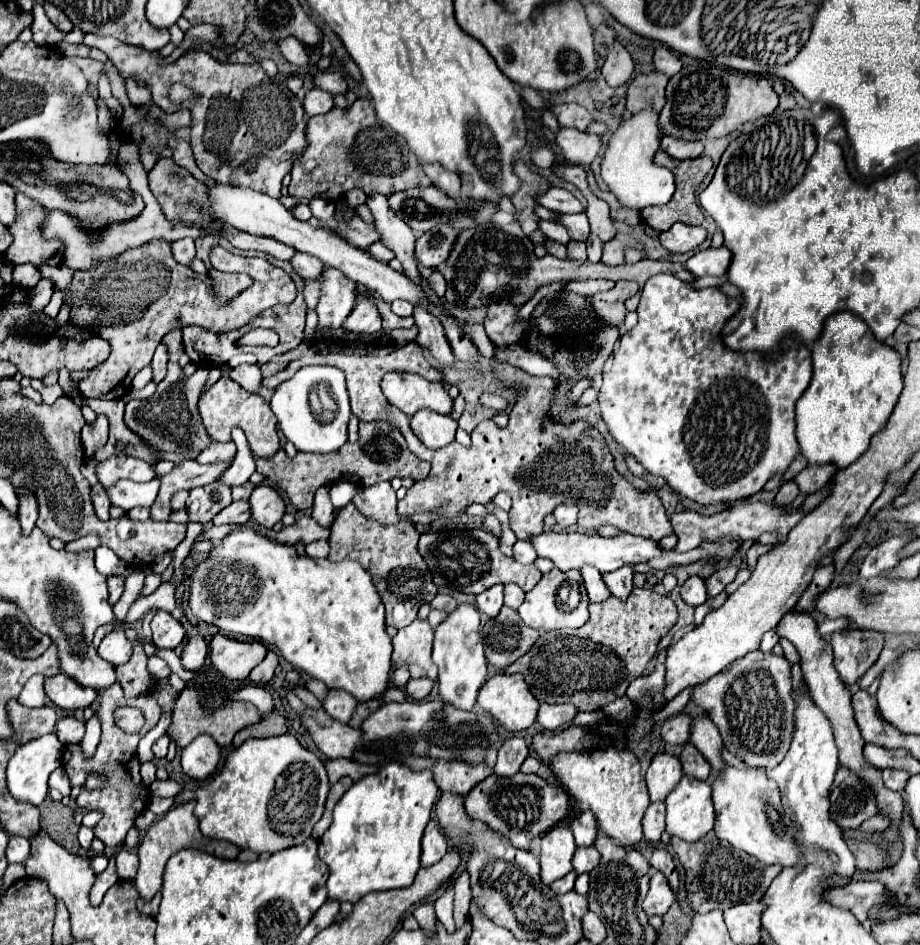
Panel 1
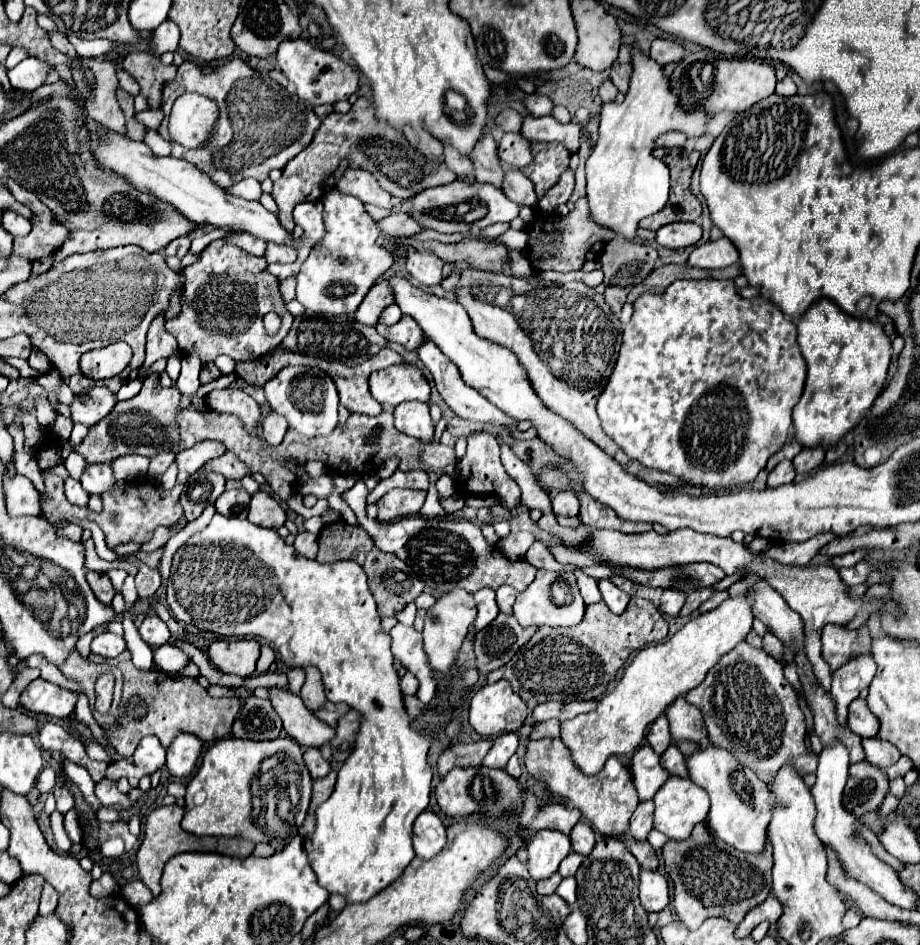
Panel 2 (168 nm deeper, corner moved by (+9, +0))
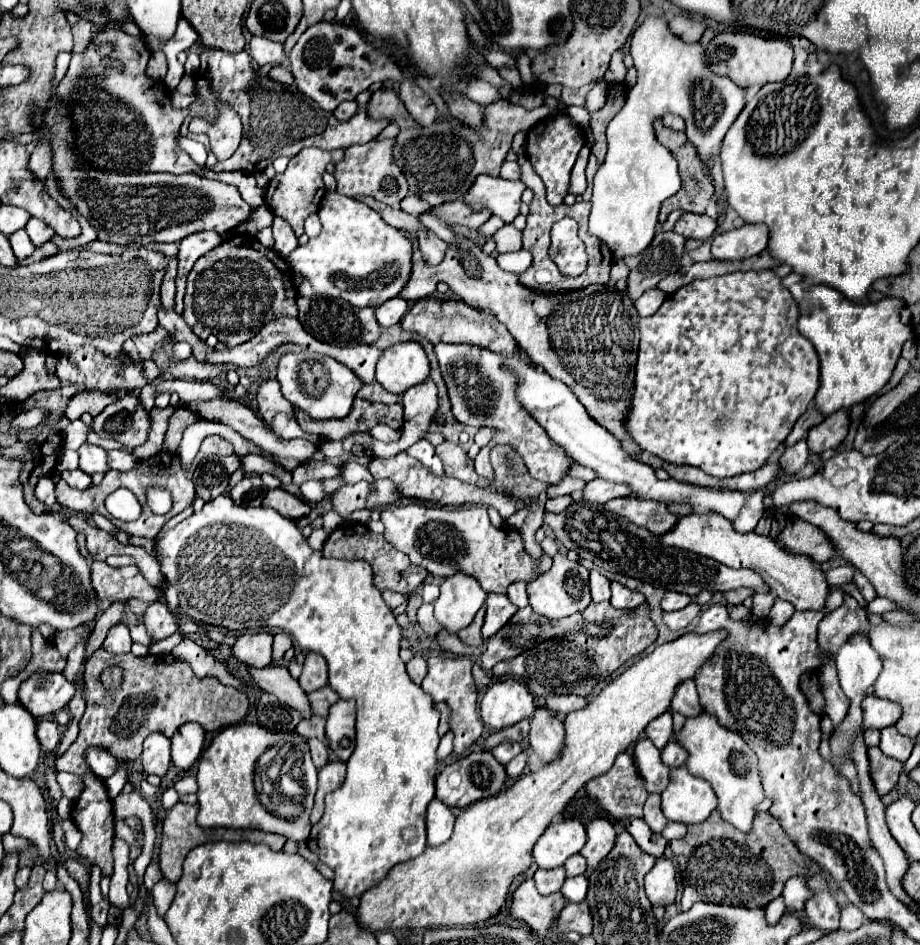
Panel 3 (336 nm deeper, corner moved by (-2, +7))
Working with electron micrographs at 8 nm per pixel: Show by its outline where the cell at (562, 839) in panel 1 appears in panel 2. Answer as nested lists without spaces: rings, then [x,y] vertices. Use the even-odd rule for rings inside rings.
[[[538,831],[528,843],[528,871],[534,881],[558,871],[560,861],[570,853],[570,837],[560,831]]]

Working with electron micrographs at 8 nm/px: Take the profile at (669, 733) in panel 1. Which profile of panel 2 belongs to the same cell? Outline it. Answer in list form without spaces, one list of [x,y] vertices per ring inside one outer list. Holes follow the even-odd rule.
[[[660,715],[660,717],[652,723],[646,739],[648,739],[648,743],[652,745],[652,749],[654,749],[658,755],[662,755],[662,753],[668,749],[668,745],[672,743],[672,739],[670,739],[670,727],[668,727],[666,715]]]

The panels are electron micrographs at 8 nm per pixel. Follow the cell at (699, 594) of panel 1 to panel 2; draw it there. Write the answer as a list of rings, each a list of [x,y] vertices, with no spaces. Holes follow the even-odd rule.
[[[664,589],[662,599],[660,599],[660,611],[666,615],[678,615],[680,609],[686,603],[686,595],[684,591],[678,589]]]

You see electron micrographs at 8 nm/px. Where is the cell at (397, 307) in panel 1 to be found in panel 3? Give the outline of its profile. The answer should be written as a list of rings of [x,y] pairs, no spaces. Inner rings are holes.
[[[395,298],[395,300],[383,302],[379,308],[375,308],[375,318],[377,318],[379,326],[387,328],[387,326],[397,324],[397,322],[405,316],[407,308],[409,308],[409,302],[407,302],[407,300]]]

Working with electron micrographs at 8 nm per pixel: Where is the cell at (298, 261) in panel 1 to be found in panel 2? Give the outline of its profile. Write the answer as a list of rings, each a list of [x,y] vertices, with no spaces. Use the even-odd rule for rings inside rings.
[[[270,243],[264,257],[266,257],[268,263],[294,263],[296,251],[292,247],[284,247],[284,245]]]

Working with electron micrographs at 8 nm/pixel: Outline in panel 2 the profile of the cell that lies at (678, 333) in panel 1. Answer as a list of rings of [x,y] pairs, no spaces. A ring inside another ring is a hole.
[[[676,281],[668,285],[662,293],[646,291],[634,301],[634,313],[622,335],[622,347],[614,365],[614,371],[598,397],[598,417],[602,421],[604,433],[614,439],[614,443],[632,459],[640,461],[644,467],[666,471],[674,477],[684,479],[688,485],[698,489],[732,489],[752,483],[756,475],[766,467],[770,455],[780,451],[788,431],[792,427],[792,407],[798,403],[806,381],[806,361],[800,353],[796,341],[796,325],[786,317],[770,299],[754,297],[742,299],[736,293],[732,281]]]

